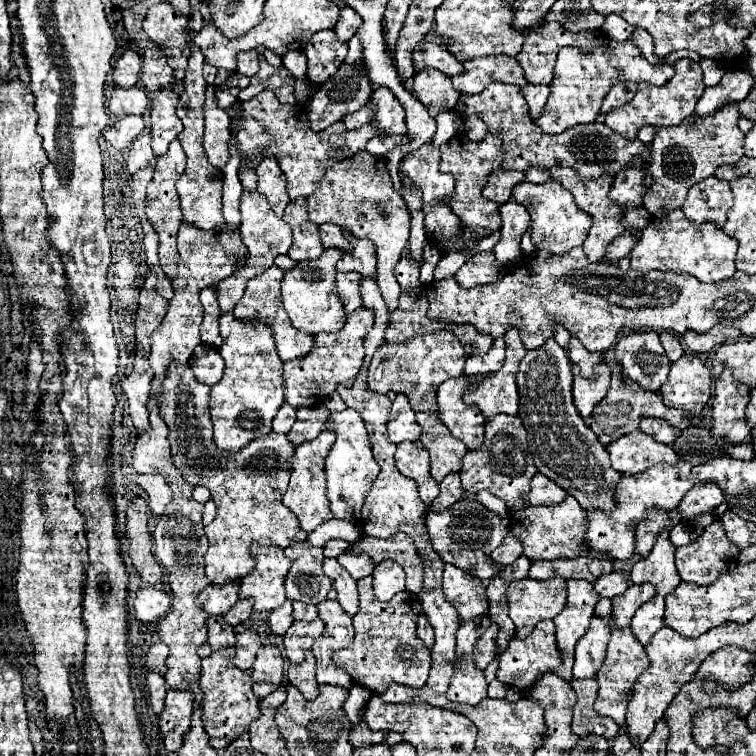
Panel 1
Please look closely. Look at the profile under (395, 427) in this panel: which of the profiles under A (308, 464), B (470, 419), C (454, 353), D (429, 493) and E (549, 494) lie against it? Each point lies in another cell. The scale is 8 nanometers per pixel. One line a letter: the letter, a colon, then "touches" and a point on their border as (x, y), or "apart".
A: apart
B: apart
C: touches (407, 400)
D: touches (408, 440)
E: apart

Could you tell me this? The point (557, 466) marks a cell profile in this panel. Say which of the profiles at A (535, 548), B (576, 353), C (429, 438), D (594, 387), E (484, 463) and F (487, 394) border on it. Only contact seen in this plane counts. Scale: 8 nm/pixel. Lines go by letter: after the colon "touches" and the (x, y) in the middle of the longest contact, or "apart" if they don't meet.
A: touches (577, 501)
B: touches (569, 358)
C: apart
D: touches (572, 396)
E: touches (526, 442)
F: touches (516, 382)

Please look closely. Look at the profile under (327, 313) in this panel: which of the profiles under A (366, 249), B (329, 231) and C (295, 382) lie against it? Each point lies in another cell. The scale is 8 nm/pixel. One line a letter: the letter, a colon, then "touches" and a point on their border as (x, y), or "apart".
A: touches (337, 262)
B: touches (334, 247)
C: touches (334, 332)

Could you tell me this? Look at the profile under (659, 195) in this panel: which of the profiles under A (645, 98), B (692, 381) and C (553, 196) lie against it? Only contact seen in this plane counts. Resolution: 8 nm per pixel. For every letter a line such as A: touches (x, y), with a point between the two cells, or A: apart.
A: touches (676, 124)
B: apart
C: apart

